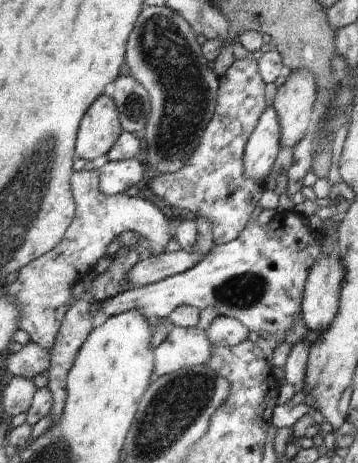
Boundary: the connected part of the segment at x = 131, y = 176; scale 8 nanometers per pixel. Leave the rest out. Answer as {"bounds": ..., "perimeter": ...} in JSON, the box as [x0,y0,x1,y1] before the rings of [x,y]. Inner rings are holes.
{"bounds":[100,159,146,196],"perimeter":[[[128,159],[117,162],[106,162],[100,169],[100,189],[110,196],[128,191],[130,187],[138,185],[144,175],[146,167],[140,159]]]}

